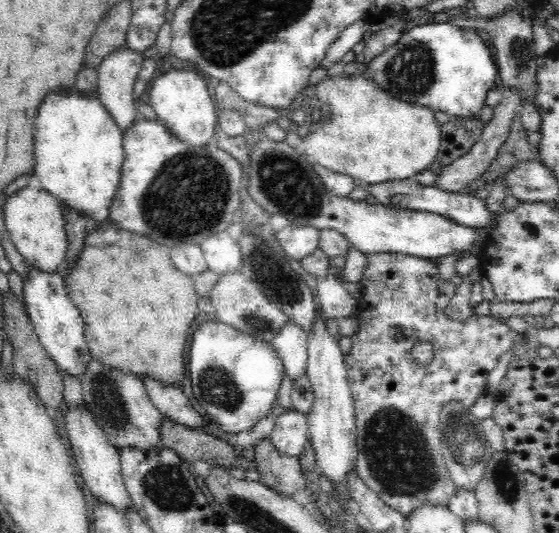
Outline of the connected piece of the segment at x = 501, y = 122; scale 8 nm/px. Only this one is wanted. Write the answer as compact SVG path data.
M501 86L501 90L503 90L503 98L501 98L501 102L493 108L493 118L487 122L487 126L485 126L485 130L483 130L483 136L479 138L479 142L463 156L463 158L459 158L459 160L455 160L455 162L451 162L449 166L445 166L445 168L441 168L441 172L437 172L437 186L435 188L439 188L439 190L447 190L447 192L465 192L467 188L469 188L469 184L471 182L475 182L479 176L483 176L487 170L489 170L489 166L491 166L491 162L495 160L495 156L499 154L499 148L505 144L505 140L507 140L507 136L509 136L509 130L511 130L511 124L513 124L513 118L517 116L515 112L517 110L521 110L521 92L517 90L517 88L503 88Z

